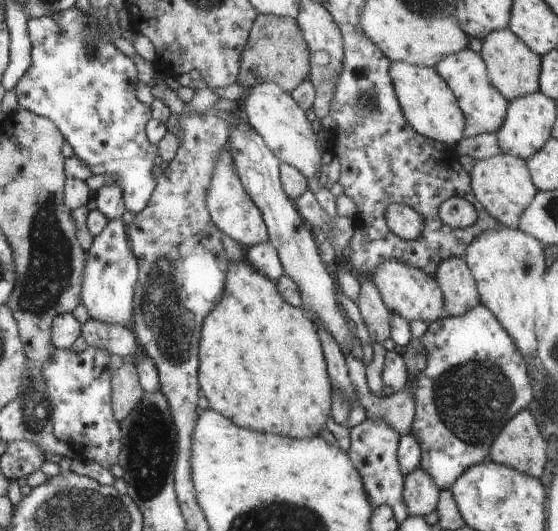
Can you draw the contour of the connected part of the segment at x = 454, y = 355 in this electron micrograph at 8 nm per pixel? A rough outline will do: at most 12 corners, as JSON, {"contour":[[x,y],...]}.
{"contour":[[481,303],[428,323],[411,379],[419,467],[442,491],[532,403]]}

